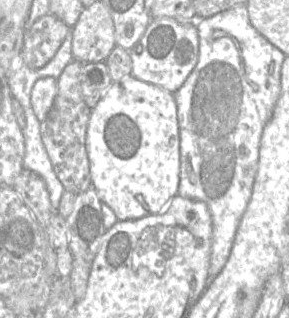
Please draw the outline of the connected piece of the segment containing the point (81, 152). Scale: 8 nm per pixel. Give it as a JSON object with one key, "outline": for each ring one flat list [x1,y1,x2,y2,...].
{"outline":[[73,59,57,78,57,93,40,131,54,172,64,189,76,194,91,187,90,165,86,149,86,132,91,108,85,103,80,87,82,62]]}

